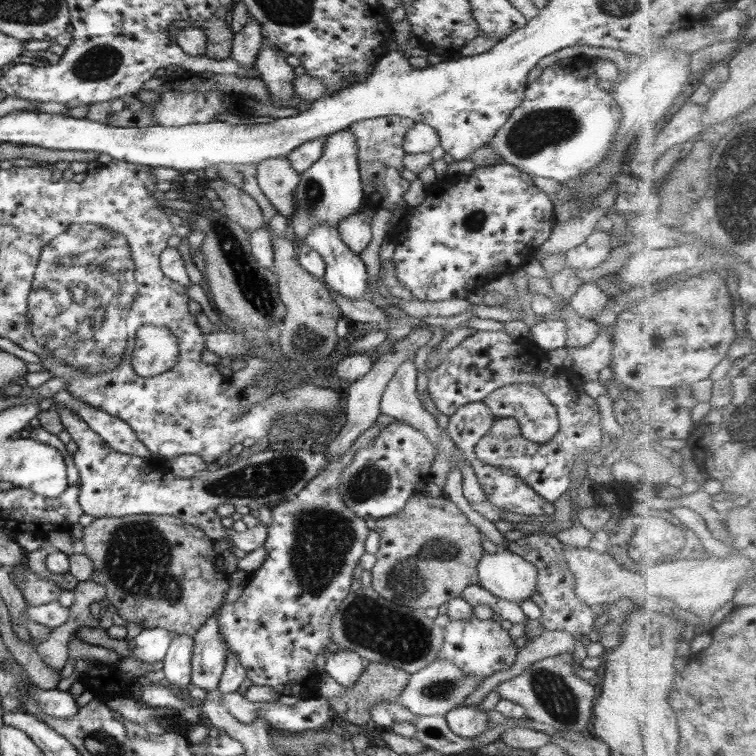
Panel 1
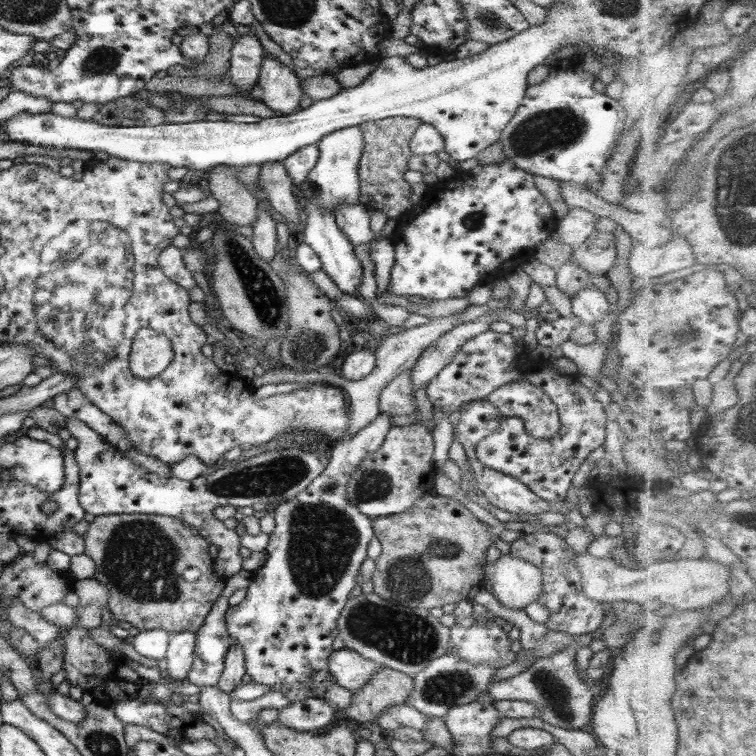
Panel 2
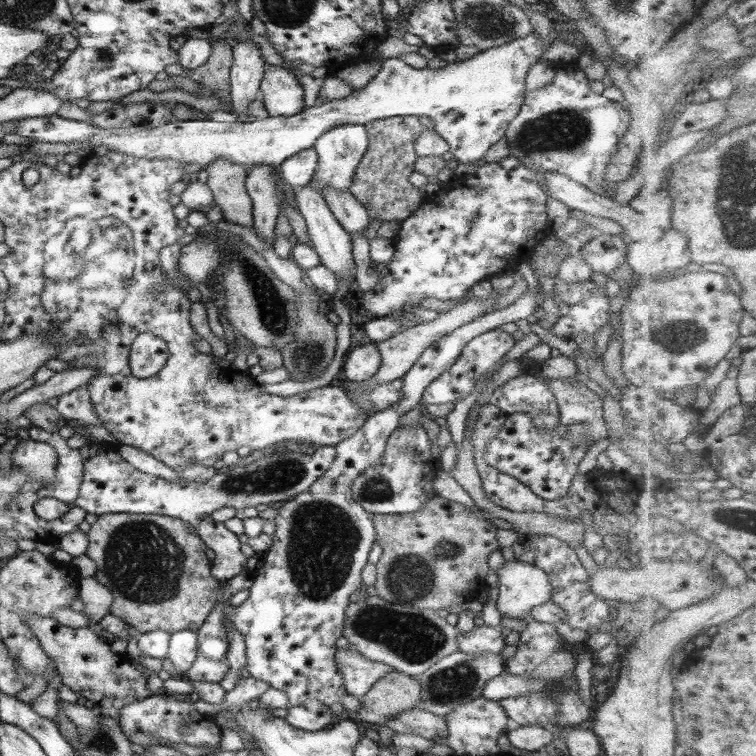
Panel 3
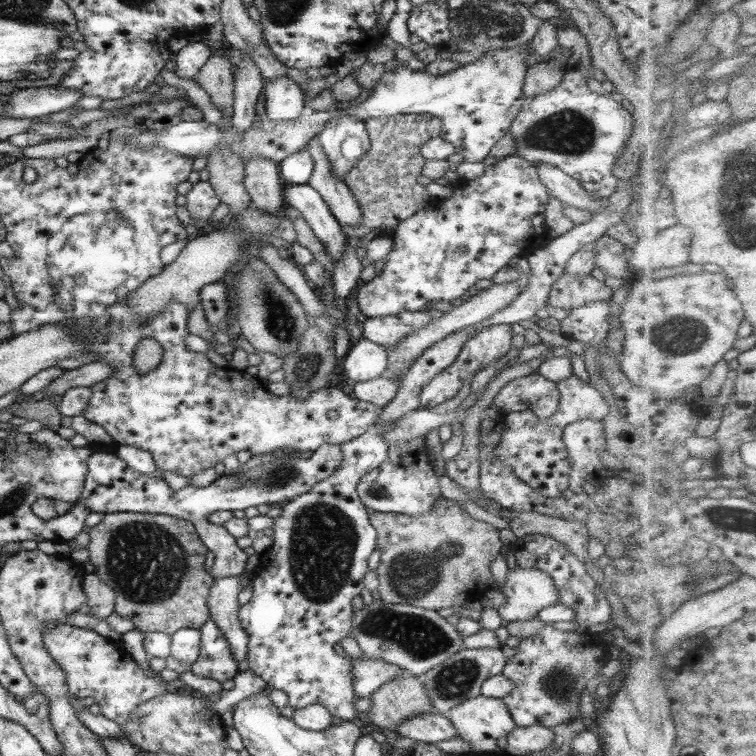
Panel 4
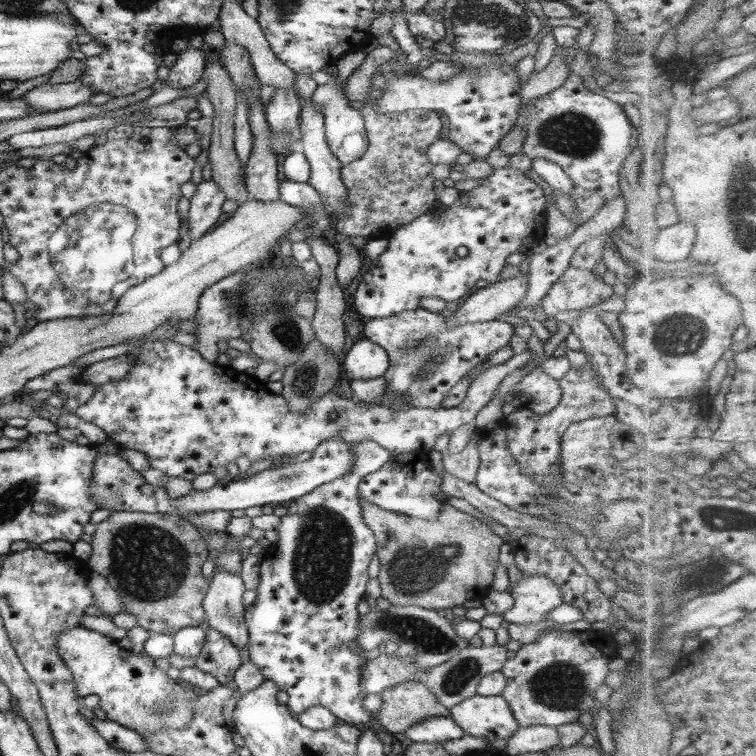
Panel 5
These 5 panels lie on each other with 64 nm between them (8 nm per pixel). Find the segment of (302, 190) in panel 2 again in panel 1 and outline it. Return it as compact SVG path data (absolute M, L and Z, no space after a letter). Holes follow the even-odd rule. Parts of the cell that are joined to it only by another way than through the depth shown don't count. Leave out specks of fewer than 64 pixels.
M350 129L331 134L324 141L324 152L322 152L321 157L312 166L308 167L308 170L300 174L300 182L293 192L293 197L296 200L296 211L291 217L292 228L294 228L298 244L303 243L307 232L316 225L330 225L337 228L343 218L358 212L364 206L365 194L362 190L357 152L356 137L354 137Z

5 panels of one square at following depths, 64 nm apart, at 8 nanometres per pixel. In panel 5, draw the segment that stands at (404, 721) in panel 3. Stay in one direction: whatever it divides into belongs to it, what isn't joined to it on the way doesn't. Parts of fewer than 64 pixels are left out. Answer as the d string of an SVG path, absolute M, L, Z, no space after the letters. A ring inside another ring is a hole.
M449 716L427 718L410 728L407 728L400 738L410 742L428 742L441 744L446 740L456 740L464 737L464 729Z

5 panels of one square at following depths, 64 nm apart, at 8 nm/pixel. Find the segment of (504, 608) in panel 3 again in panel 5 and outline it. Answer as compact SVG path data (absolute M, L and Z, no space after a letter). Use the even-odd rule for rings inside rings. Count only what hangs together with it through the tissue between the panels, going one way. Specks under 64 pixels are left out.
M539 574L522 576L518 583L511 583L509 585L508 591L514 599L514 606L502 614L507 620L507 624L536 624L542 620L547 620L547 612L564 603L560 587L549 578L540 576Z

